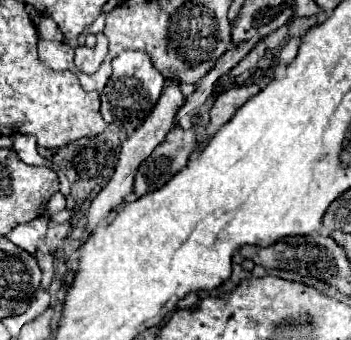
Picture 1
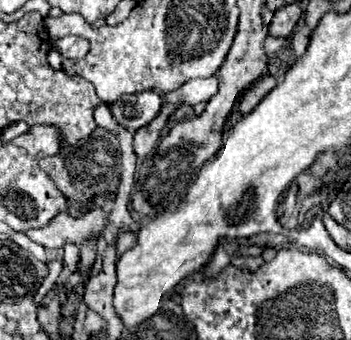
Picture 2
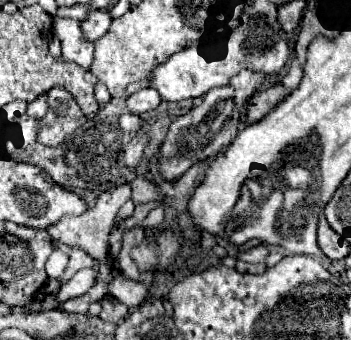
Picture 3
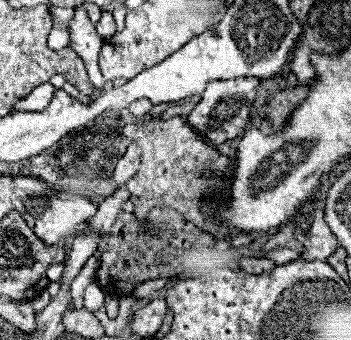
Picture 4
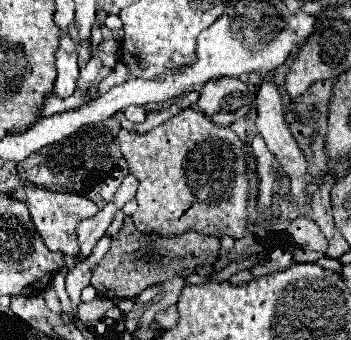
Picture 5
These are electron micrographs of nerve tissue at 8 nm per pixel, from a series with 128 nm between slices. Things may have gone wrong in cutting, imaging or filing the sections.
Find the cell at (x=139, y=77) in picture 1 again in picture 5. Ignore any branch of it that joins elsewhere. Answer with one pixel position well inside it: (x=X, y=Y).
(x=137, y=114)

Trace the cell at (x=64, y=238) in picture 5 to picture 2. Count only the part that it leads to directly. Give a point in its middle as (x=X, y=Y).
(x=11, y=186)

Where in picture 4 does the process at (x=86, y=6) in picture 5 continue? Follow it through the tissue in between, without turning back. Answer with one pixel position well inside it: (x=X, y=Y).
(x=83, y=38)

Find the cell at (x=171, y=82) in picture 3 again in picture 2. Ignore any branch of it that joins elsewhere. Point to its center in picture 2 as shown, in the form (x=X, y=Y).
(x=201, y=90)

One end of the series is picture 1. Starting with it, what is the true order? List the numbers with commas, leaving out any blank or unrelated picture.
1, 2, 3, 4, 5

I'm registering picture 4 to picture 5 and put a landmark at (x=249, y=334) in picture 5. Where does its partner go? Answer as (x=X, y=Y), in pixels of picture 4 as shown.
(x=249, y=334)

